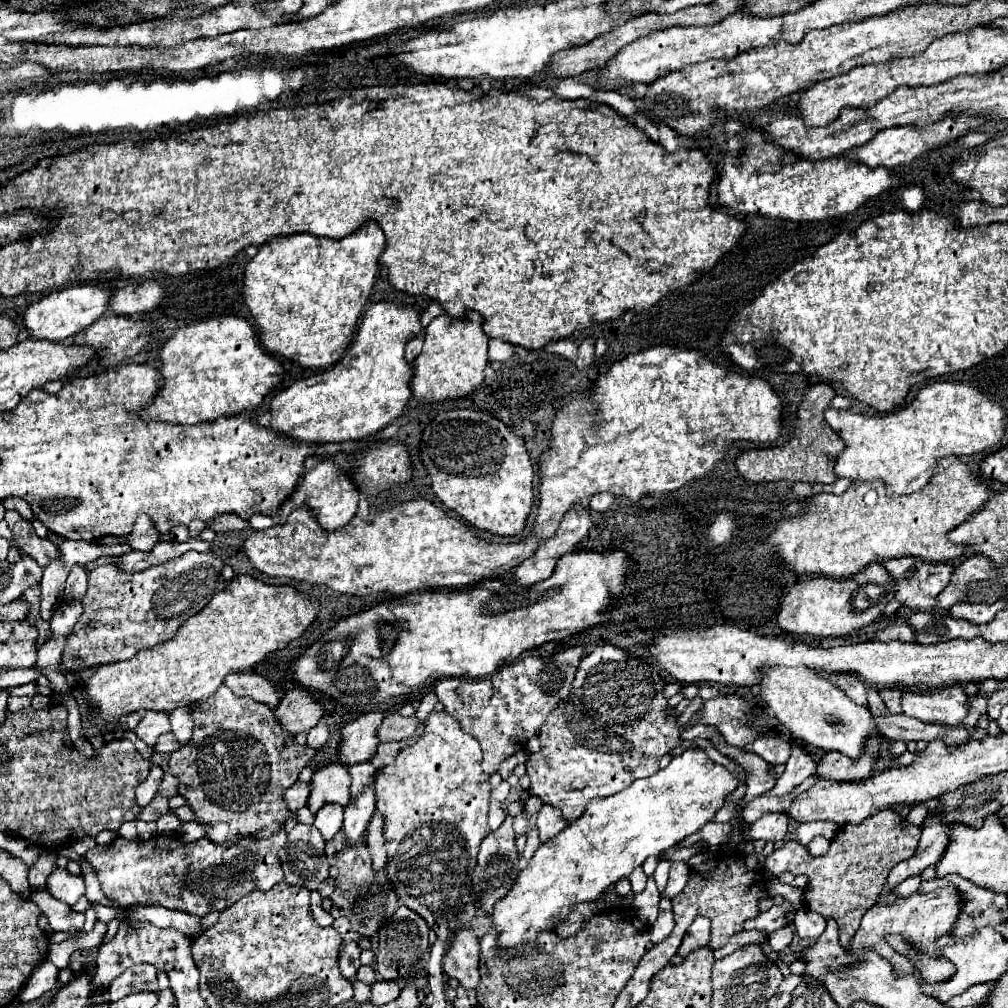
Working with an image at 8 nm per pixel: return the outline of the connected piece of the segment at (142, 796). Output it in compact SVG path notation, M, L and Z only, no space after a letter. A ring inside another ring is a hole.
M153 765L149 771L149 777L135 789L135 801L139 807L147 807L151 803L151 799L157 793L157 787L161 783L161 777L163 777L163 769Z

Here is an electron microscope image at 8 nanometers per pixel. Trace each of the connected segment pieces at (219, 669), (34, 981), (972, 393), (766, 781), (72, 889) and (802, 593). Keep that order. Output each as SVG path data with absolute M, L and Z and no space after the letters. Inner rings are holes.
M237 575L227 583L225 591L215 595L211 603L195 617L191 617L177 633L175 639L155 645L153 649L137 651L127 661L99 665L95 673L87 679L85 691L89 699L97 705L101 719L107 723L115 723L121 717L139 711L139 709L157 709L171 713L177 707L185 707L189 703L207 701L211 693L215 693L225 675L241 673L251 665L259 663L265 655L287 647L293 639L301 637L303 631L315 621L319 613L319 601L307 593L299 593L289 585L267 585L251 575Z
M45 961L33 971L33 975L23 986L23 991L21 989L19 999L23 1003L29 1003L33 999L39 999L47 991L51 991L55 985L57 985L57 967Z
M935 381L925 385L917 397L891 413L857 413L853 409L827 409L825 421L845 441L845 451L835 461L835 475L853 481L883 479L887 491L893 495L909 495L925 487L933 475L937 475L937 461L947 455L973 455L987 447L997 445L1005 437L1005 409L979 393L975 387L953 381Z
M715 733L715 735L711 737L711 743L713 743L713 747L715 747L721 755L733 759L733 761L739 763L739 765L745 765L745 773L747 773L747 793L745 793L745 797L741 799L743 807L749 803L751 799L761 797L765 791L769 791L769 789L775 785L777 777L771 773L771 765L769 765L765 759L761 759L759 755L749 753L749 751L743 751L743 749L739 749L739 747L727 745L721 733Z
M53 869L47 877L47 891L59 901L75 905L85 893L85 881L81 875L71 875L67 869Z
M871 563L867 569L863 569L861 573L857 573L855 577L849 577L849 579L815 577L815 579L797 583L783 599L783 605L781 605L781 611L779 611L779 617L777 617L779 627L787 633L797 633L797 635L843 637L843 635L851 633L853 629L865 627L871 621L875 621L883 613L885 605L893 599L893 587L895 587L895 579L879 563ZM867 585L881 587L881 595L869 607L859 609L855 605L855 599L861 591L865 591Z

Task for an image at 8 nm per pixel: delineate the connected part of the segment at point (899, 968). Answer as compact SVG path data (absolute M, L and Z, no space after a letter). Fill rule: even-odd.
M947 885L943 889L935 889L931 893L913 893L909 897L899 897L895 895L893 891L885 893L879 897L879 901L863 915L861 919L861 927L859 931L855 933L853 941L851 941L851 947L849 947L849 953L853 955L863 955L867 951L875 951L879 953L881 957L885 957L893 967L895 971L901 975L901 973L913 973L913 967L911 963L907 961L907 957L891 951L889 943L885 941L883 935L887 933L895 933L895 935L903 935L907 937L921 953L925 955L939 955L939 949L935 945L935 941L943 935L947 935L953 927L955 927L955 921L961 913L961 905L963 905L963 899L959 895L959 891L955 889L955 885Z

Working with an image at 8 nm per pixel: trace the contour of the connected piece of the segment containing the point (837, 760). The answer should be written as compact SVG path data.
M875 737L871 743L871 751L865 751L859 759L849 759L843 753L831 751L821 759L821 763L817 767L817 775L825 777L825 779L833 779L833 781L865 779L865 777L869 777L873 763L879 759L879 751L881 751L881 743Z

